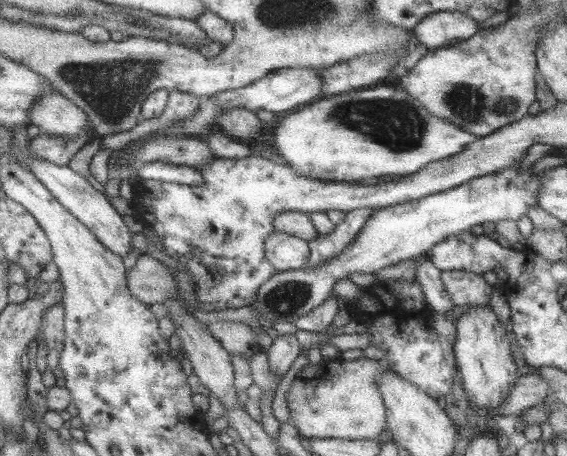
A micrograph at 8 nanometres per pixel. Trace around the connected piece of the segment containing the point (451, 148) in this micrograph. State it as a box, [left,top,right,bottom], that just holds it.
[275,85,476,183]

